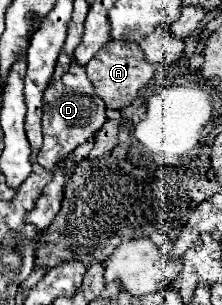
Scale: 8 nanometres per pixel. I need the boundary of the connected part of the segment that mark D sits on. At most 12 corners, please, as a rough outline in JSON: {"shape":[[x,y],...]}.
{"shape":[[74,60],[44,92],[38,164],[46,170],[106,122]]}

